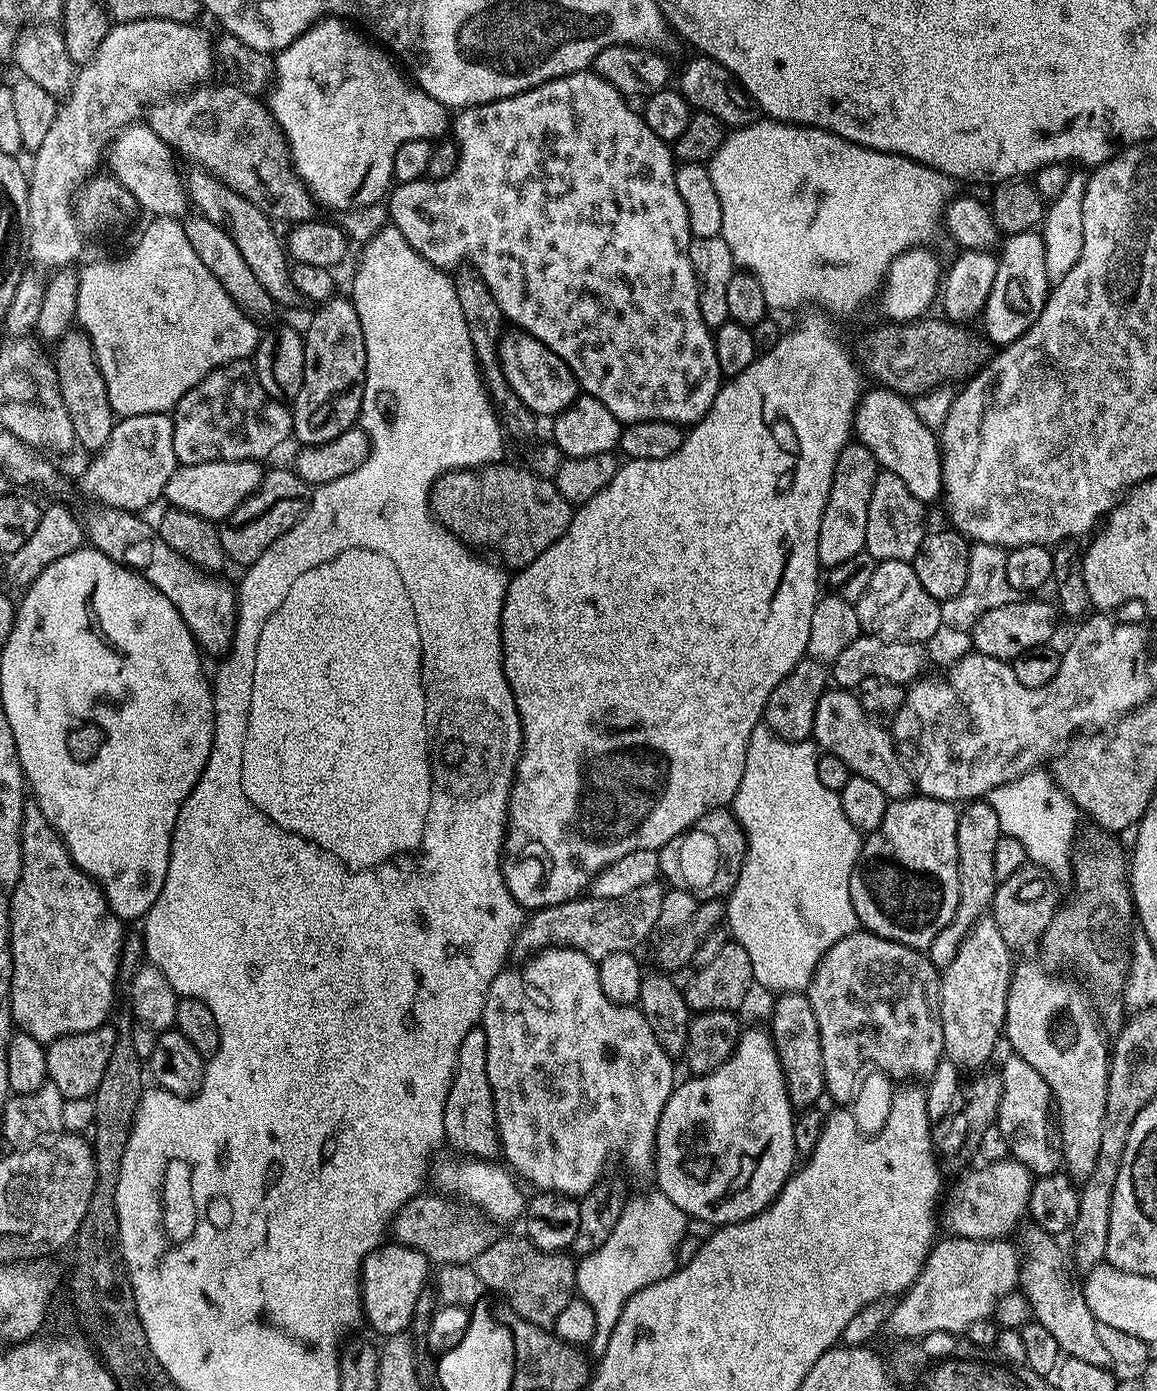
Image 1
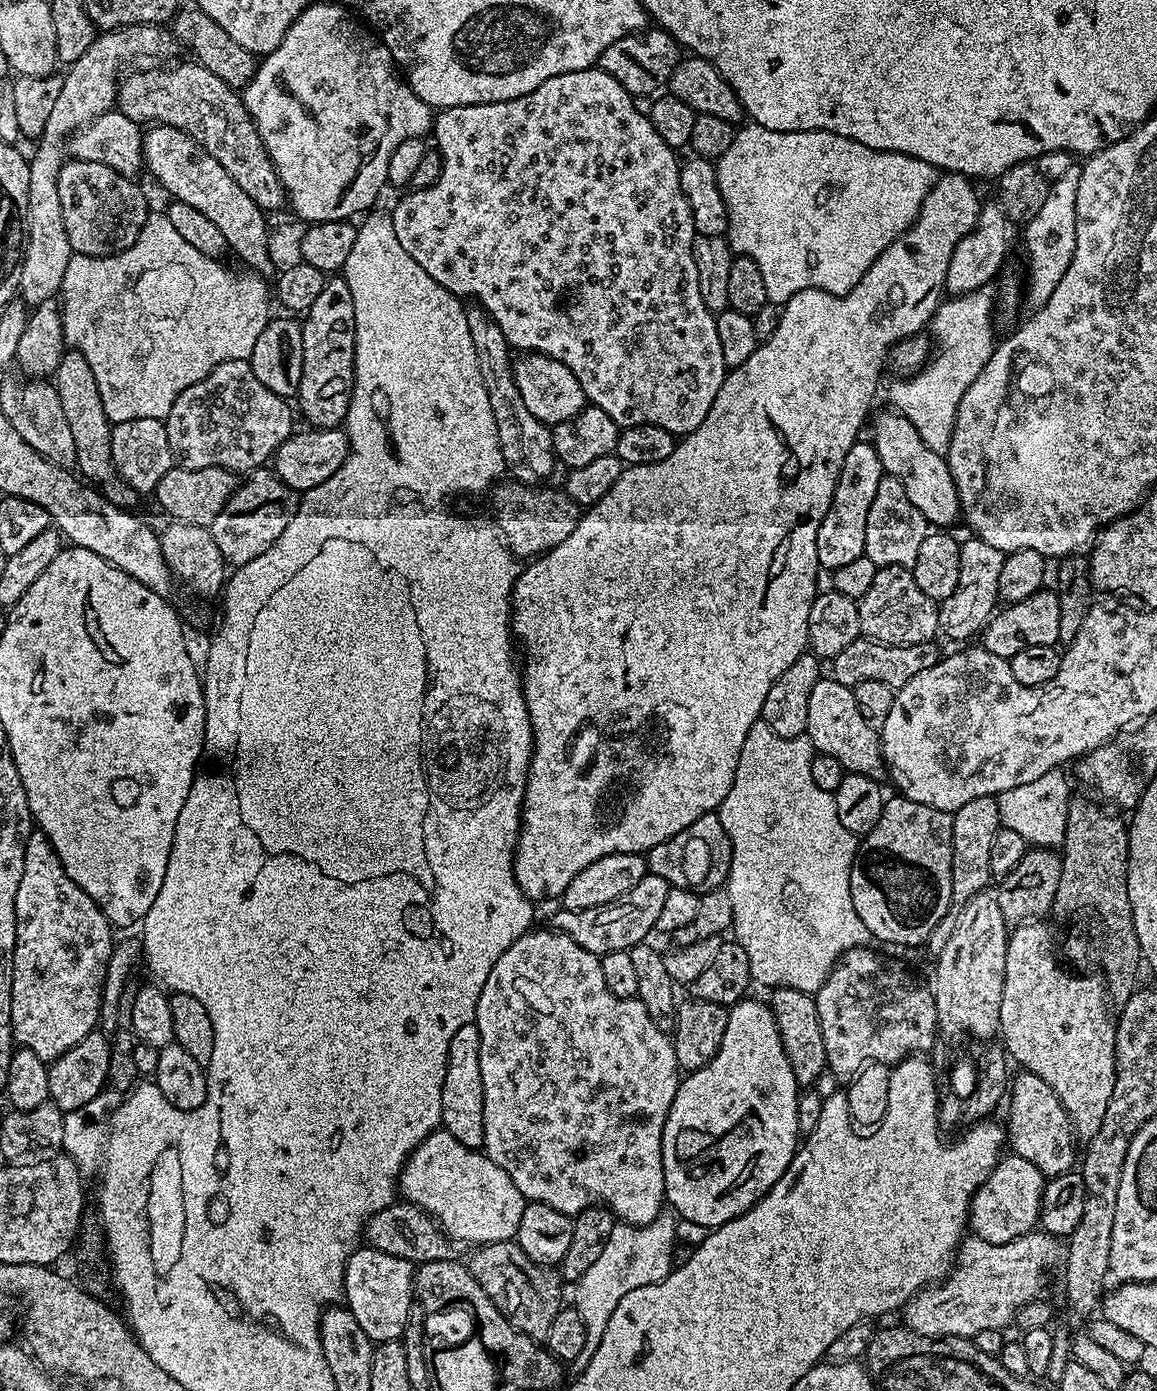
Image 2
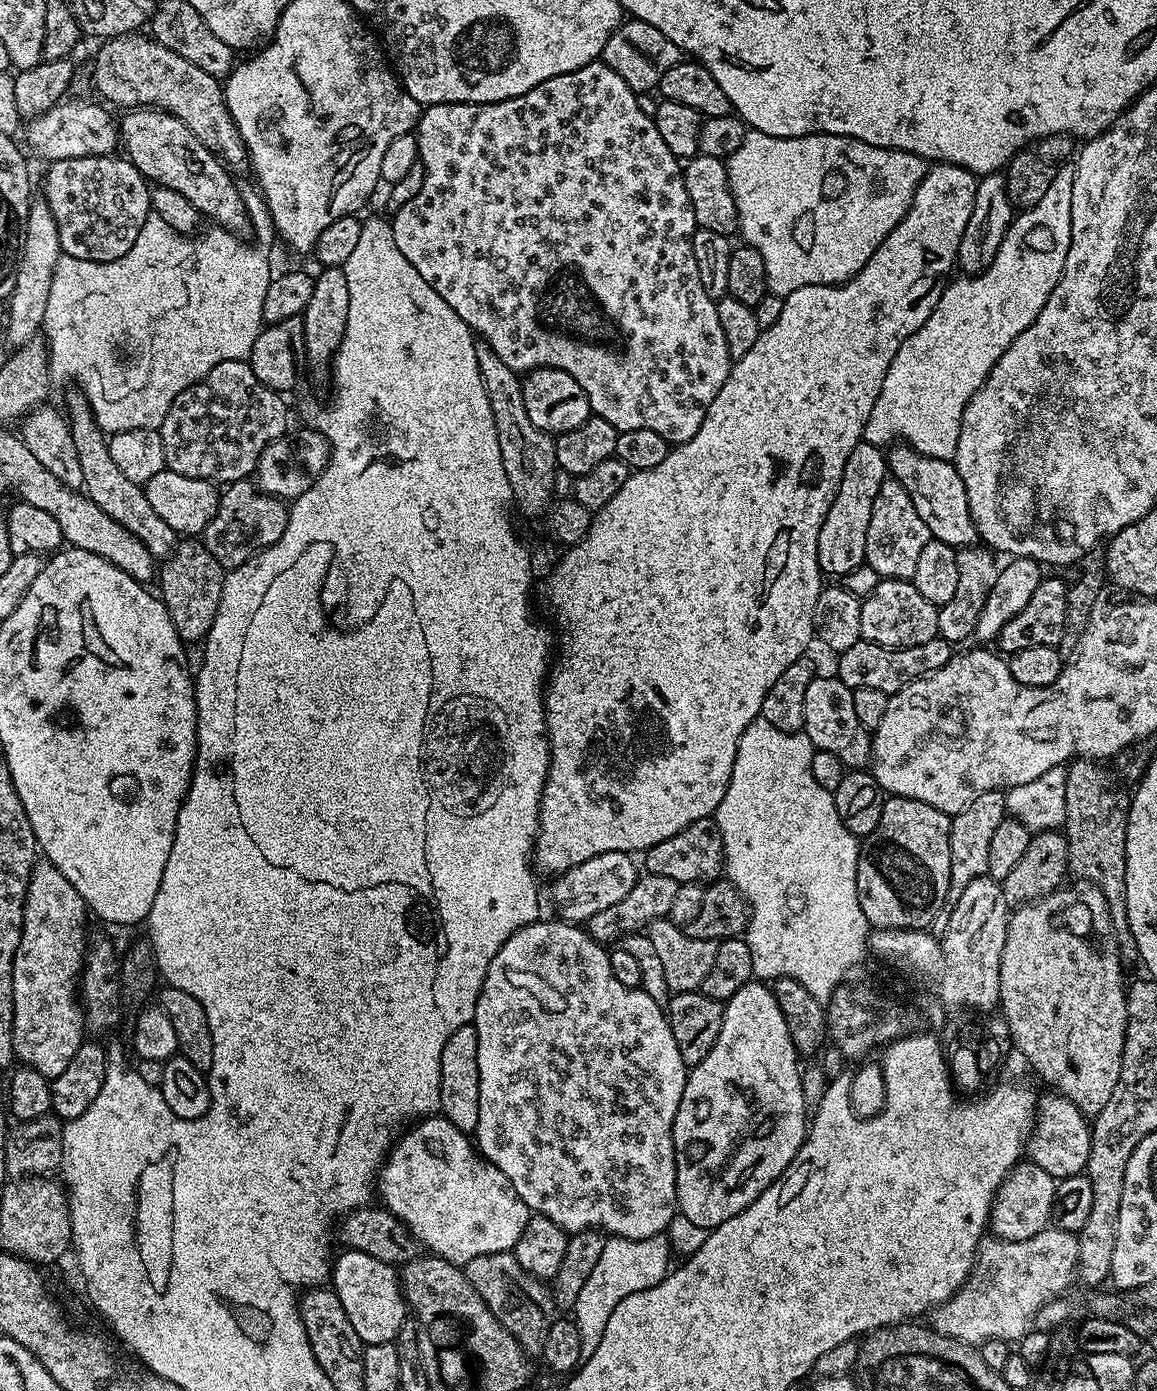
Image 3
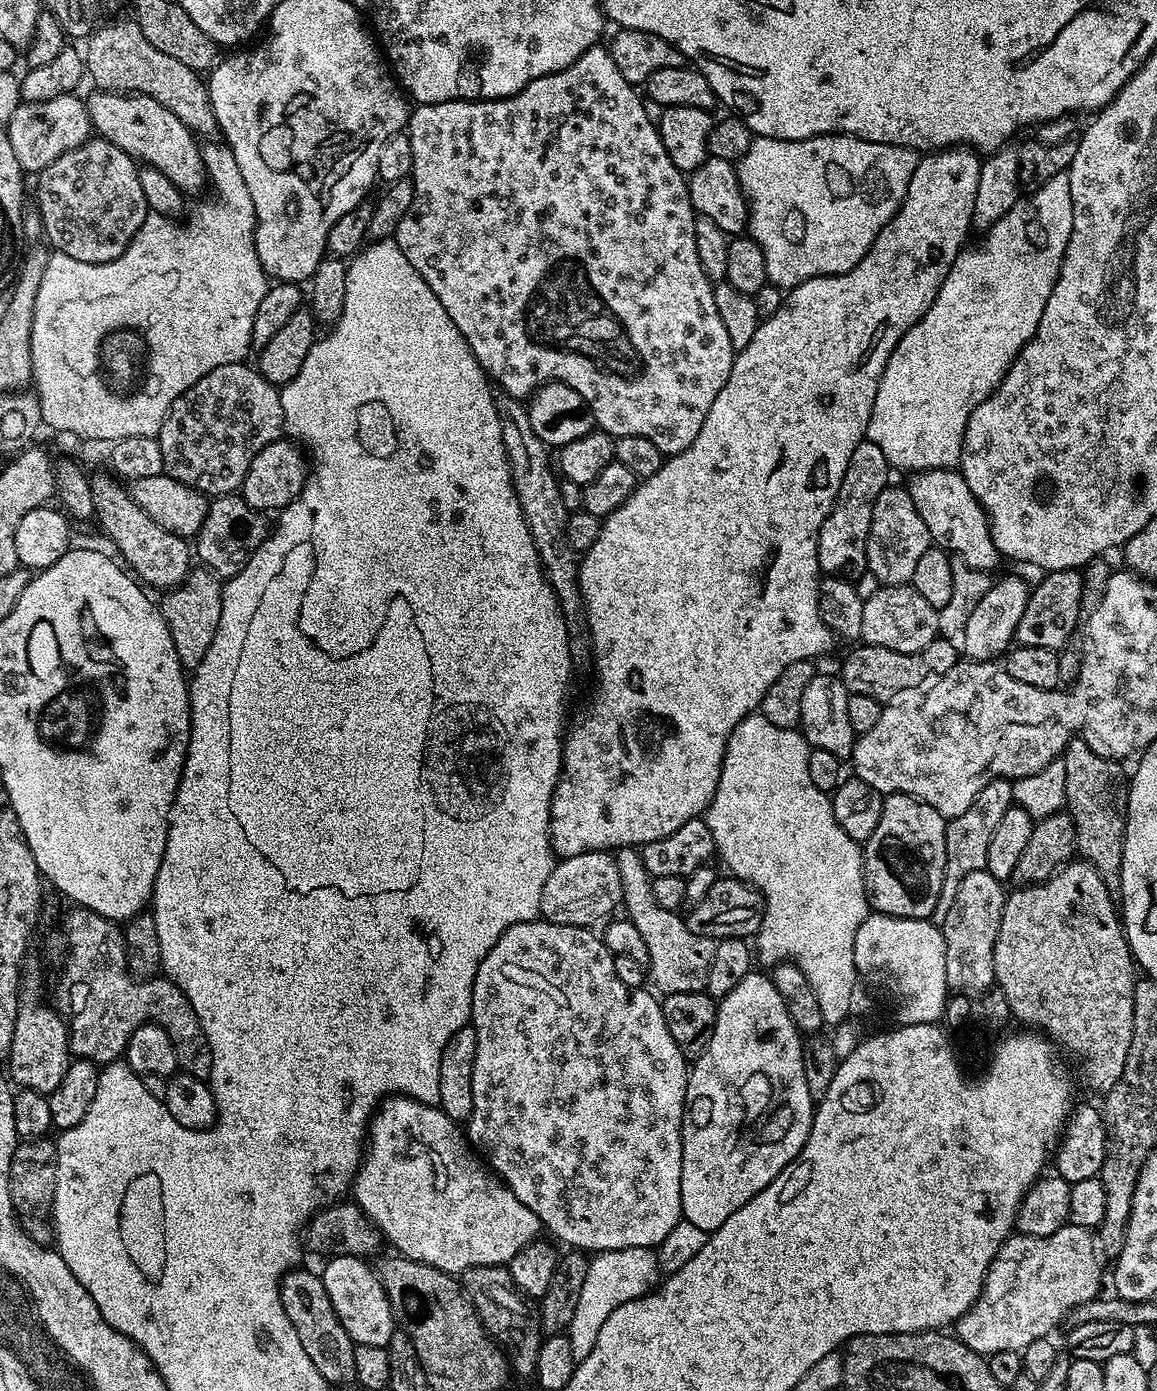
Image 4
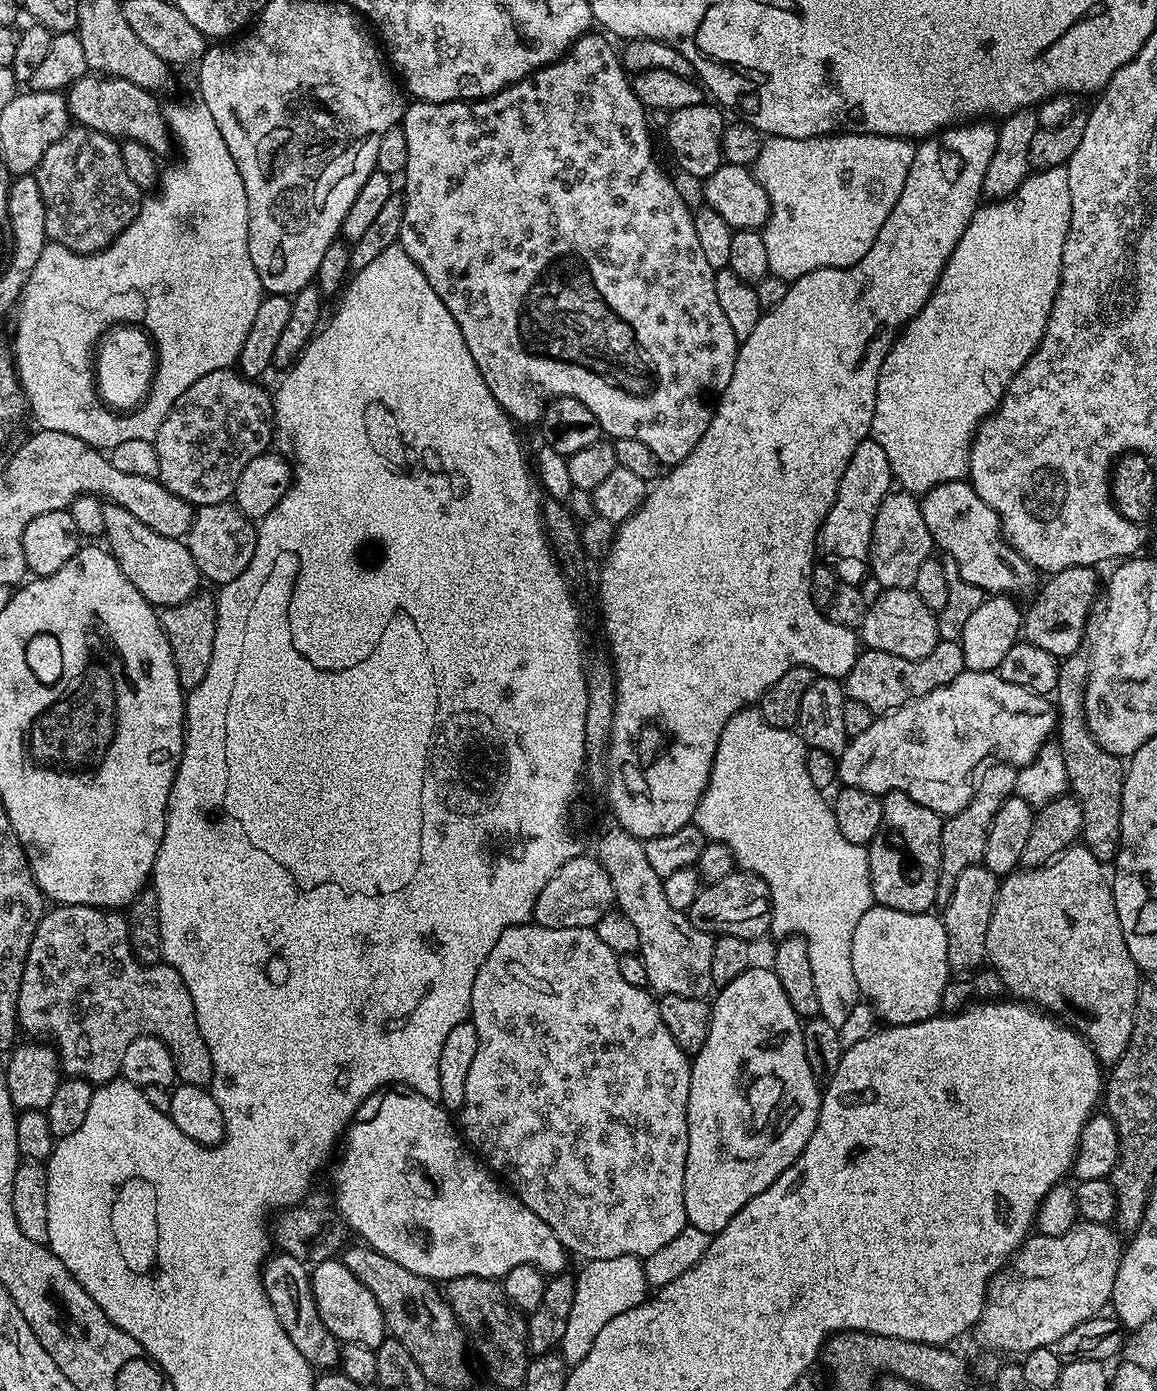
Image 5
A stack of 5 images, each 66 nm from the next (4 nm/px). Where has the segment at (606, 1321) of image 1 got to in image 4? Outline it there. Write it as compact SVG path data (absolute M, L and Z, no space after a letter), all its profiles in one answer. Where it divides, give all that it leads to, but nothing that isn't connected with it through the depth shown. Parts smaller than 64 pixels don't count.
M682 1218L678 1226L674 1226L674 1230L666 1234L655 1251L651 1248L627 1248L595 1253L588 1261L586 1283L582 1285L582 1295L574 1309L574 1318L566 1330L570 1346L574 1349L574 1358L578 1362L585 1360L590 1350L594 1350L594 1342L598 1342L598 1330L606 1326L606 1318L610 1318L610 1314L614 1314L618 1306L636 1300L639 1296L647 1296L657 1287L661 1279L660 1268L664 1274L682 1270L682 1266L686 1266L686 1262L690 1262L690 1258L694 1258L698 1250L702 1250L702 1246L706 1246L708 1238L709 1233L698 1230L694 1222Z

